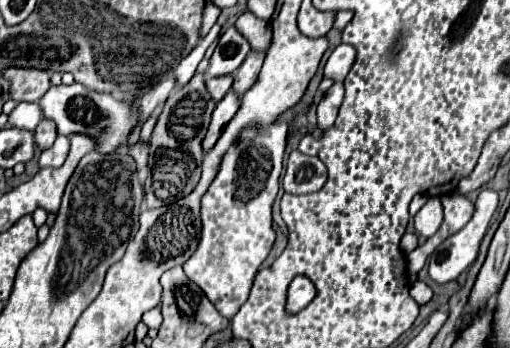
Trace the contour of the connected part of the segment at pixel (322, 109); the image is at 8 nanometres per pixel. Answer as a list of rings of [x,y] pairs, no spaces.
[[[335,82],[322,97],[321,102],[317,104],[318,126],[313,132],[313,135],[317,138],[334,124],[339,106],[341,106],[341,100],[344,98],[344,92],[343,83]]]

